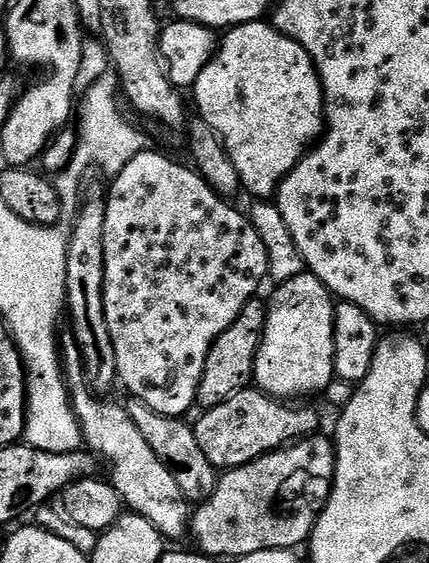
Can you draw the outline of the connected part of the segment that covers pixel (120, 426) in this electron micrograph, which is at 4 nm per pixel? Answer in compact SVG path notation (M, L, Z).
M70 332L60 338L60 361L64 364L64 379L68 381L68 393L72 395L72 407L84 437L84 446L93 455L112 462L110 481L120 493L121 503L131 513L150 520L150 524L154 524L166 540L187 535L190 530L190 503L182 488L178 488L170 468L154 456L154 448L146 444L142 432L138 432L138 424L134 424L127 409L116 402L108 402L112 400L105 400L89 386L82 352L76 337Z

